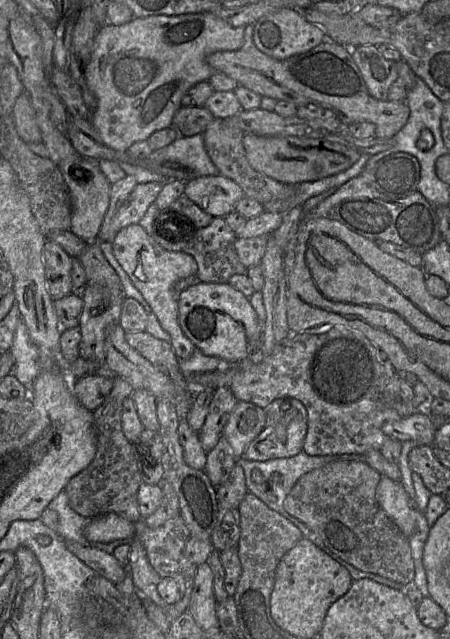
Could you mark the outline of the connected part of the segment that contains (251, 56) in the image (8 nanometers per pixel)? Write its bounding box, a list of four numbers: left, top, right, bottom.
[206,23,410,139]

